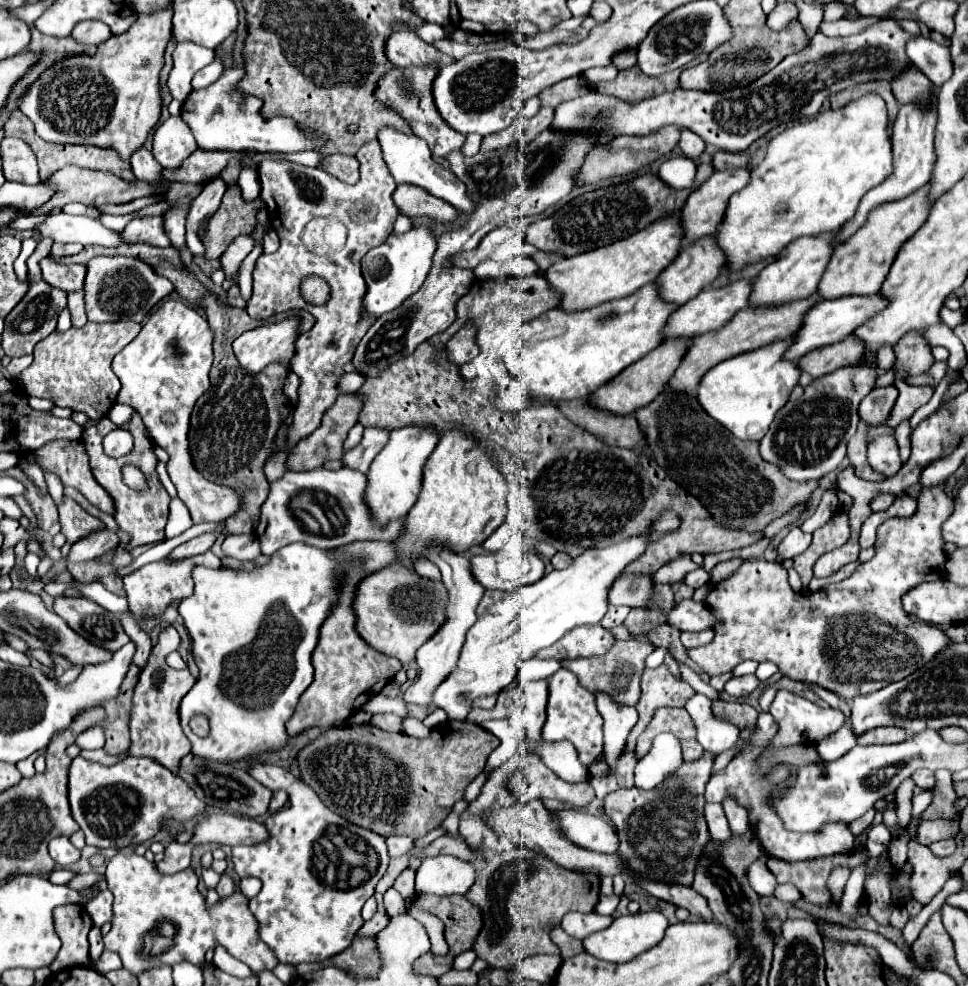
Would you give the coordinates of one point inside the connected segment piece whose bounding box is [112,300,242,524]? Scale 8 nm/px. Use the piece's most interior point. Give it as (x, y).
(164, 370)

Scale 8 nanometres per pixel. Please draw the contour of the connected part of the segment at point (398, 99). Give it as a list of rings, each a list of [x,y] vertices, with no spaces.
[[[394,66],[388,74],[384,74],[384,78],[378,82],[378,90],[376,90],[376,98],[384,104],[388,104],[390,108],[398,110],[406,122],[410,124],[412,132],[420,138],[424,138],[432,150],[432,156],[438,158],[446,158],[450,152],[458,152],[462,150],[466,136],[452,130],[450,126],[446,126],[446,122],[440,118],[440,114],[436,112],[434,106],[434,98],[432,98],[432,80],[436,78],[436,66],[422,66],[422,68],[398,68]]]

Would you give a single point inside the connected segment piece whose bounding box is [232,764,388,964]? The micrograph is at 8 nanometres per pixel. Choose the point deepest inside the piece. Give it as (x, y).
(318, 869)

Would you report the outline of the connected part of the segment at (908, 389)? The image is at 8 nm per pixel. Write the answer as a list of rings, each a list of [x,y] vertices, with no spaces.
[[[894,382],[894,384],[900,388],[900,396],[896,400],[896,406],[892,410],[892,416],[886,422],[892,428],[896,428],[904,420],[910,420],[910,416],[920,406],[924,406],[932,398],[932,394],[934,394],[934,388],[932,386],[910,386],[906,382]]]

